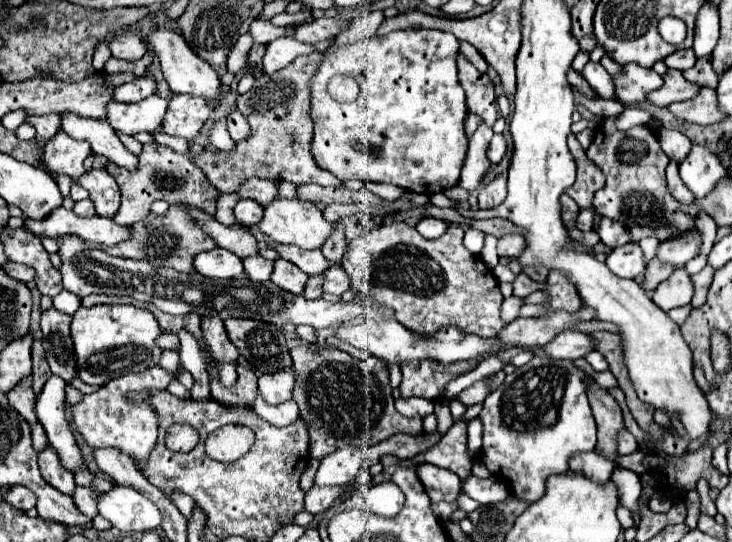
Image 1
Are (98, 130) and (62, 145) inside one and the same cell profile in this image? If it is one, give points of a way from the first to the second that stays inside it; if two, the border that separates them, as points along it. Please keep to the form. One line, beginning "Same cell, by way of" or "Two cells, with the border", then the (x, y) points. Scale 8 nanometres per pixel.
Two cells, with the border (60, 130), (63, 130), (65, 133), (67, 133), (69, 137), (72, 137), (77, 141), (84, 141), (86, 144), (89, 144), (91, 146), (92, 152)

